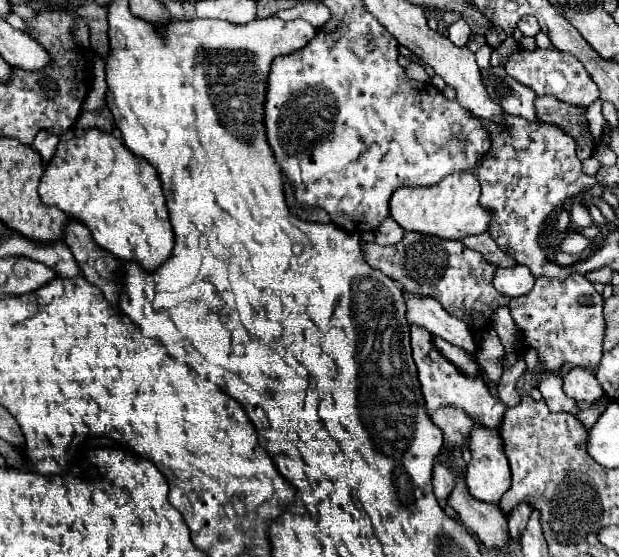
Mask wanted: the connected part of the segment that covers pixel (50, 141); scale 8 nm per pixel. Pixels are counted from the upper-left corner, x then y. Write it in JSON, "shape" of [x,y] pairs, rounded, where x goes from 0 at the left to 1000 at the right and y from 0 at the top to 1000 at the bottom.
{"shape":[[[65,233],[65,237],[58,241],[52,262],[55,262],[55,269],[68,280],[68,287],[78,291],[78,287],[87,280],[87,273],[90,273],[94,244],[90,244],[87,237],[81,237],[81,233]]]}

